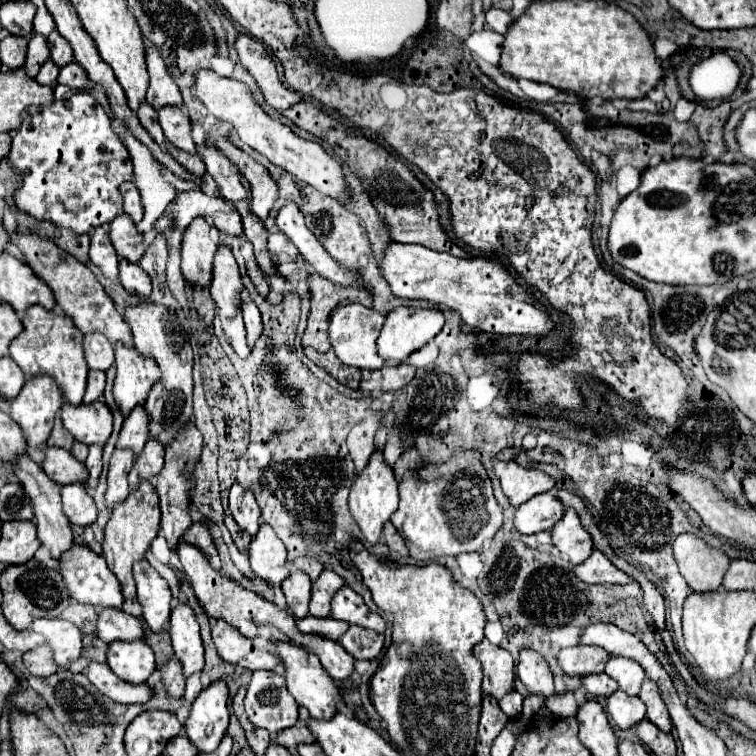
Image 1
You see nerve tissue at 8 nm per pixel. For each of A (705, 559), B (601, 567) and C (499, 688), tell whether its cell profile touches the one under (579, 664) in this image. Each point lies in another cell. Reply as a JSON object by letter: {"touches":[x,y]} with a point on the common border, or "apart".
{"A":"apart","B":"apart","C":"apart"}

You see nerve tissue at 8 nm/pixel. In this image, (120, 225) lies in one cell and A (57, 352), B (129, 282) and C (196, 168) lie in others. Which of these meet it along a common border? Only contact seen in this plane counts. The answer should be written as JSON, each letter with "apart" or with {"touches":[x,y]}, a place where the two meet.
{"A":"apart","B":{"touches":[128,261]},"C":"apart"}

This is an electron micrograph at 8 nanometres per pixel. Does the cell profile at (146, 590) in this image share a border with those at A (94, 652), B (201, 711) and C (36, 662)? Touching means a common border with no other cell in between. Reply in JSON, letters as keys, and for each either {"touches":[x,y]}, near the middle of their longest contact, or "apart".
{"A":"apart","B":"apart","C":"apart"}

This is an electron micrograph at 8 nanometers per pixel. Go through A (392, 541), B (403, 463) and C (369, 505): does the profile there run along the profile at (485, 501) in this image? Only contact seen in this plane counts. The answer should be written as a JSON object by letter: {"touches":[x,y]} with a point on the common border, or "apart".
{"A":{"touches":[401,536]},"B":{"touches":[409,471]},"C":{"touches":[398,502]}}

